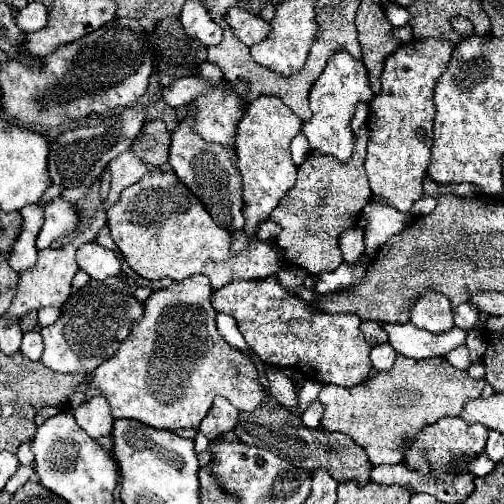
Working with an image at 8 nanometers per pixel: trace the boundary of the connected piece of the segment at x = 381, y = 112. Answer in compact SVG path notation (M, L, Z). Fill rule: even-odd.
M412 39L400 45L388 59L382 71L382 91L370 101L370 127L366 175L374 197L384 199L390 207L410 215L412 205L422 197L422 181L430 165L432 125L436 107L432 101L434 85L446 71L454 43L450 39Z

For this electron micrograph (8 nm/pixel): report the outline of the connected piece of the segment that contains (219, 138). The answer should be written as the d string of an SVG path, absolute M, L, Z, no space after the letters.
M214 87L186 109L196 109L196 131L206 141L234 147L236 125L244 111L244 103L240 103L236 95Z

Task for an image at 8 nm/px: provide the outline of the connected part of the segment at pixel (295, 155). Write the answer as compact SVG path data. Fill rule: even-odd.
M298 133L294 139L292 139L292 159L296 163L296 167L300 167L304 161L306 161L306 153L310 151L310 143L306 139L304 133Z

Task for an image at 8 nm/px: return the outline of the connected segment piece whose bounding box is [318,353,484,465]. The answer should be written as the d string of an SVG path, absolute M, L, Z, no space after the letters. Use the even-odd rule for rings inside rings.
M398 353L392 371L378 373L364 385L356 385L356 387L324 385L322 391L318 393L318 401L324 407L324 417L320 421L320 427L324 431L340 431L350 435L360 447L364 447L372 465L396 465L404 461L404 455L410 449L412 441L416 439L418 431L422 431L426 425L436 423L442 417L458 417L464 407L464 401L468 397L480 397L482 387L484 387L484 379L480 381L472 379L468 371L454 369L444 357L416 361Z

